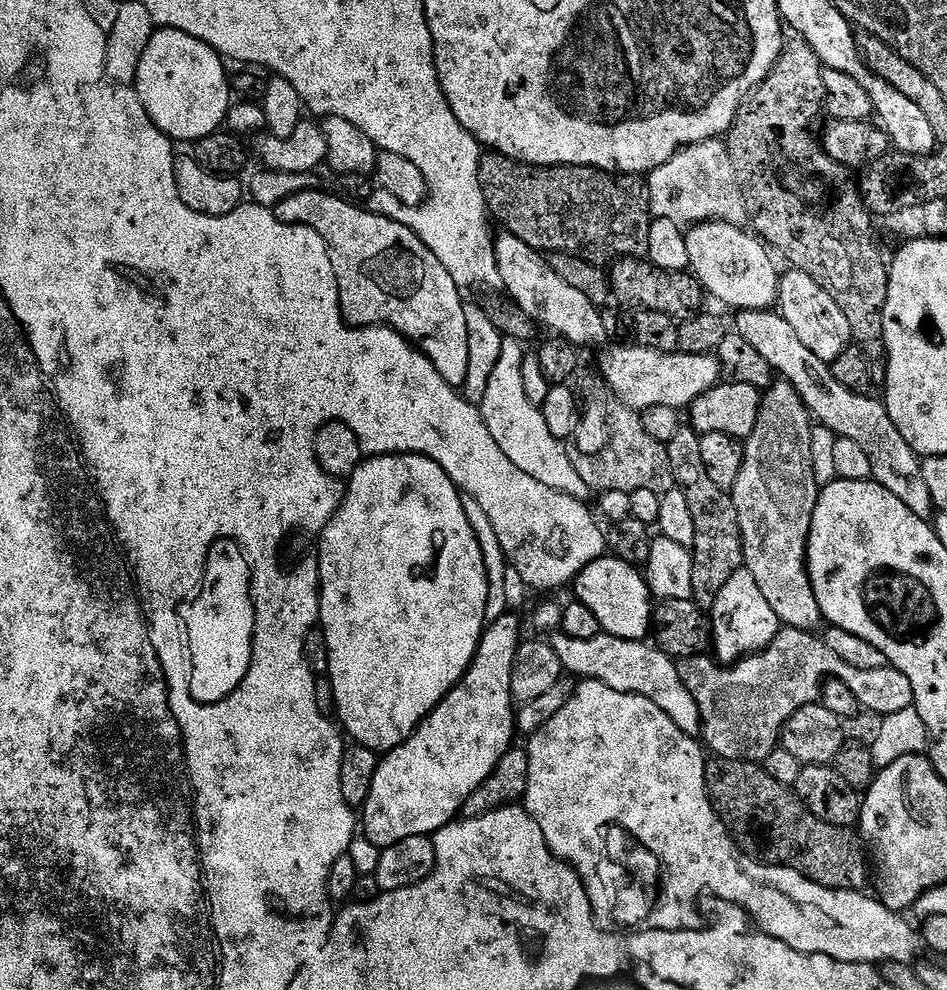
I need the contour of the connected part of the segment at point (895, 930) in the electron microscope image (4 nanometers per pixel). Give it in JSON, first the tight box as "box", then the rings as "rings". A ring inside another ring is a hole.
{"box":[824,888,922,966],"rings":[[[838,888],[836,893],[842,896],[842,910],[834,914],[834,920],[838,922],[834,926],[834,940],[830,942],[830,948],[824,953],[828,956],[834,956],[838,960],[848,960],[852,964],[871,964],[873,966],[883,965],[883,960],[893,960],[896,964],[908,964],[920,952],[922,945],[922,936],[919,931],[916,932],[903,920],[899,911],[893,910],[884,903],[883,899],[875,895],[863,896],[865,893],[851,888]]]}

